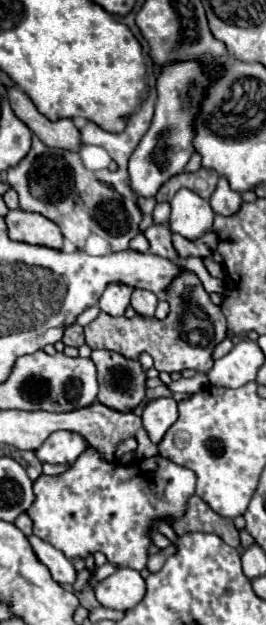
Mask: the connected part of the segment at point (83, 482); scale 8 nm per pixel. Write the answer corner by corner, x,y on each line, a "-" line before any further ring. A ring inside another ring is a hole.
90,446
86,452
80,454
80,458
74,462
74,466
68,472
60,476
42,474
34,482
36,500
28,508
28,516
34,520
34,534
46,540
48,544
56,546
58,550
62,550
70,560
74,560
76,556
86,558
88,554
100,550
108,556
108,562
114,562
120,568
130,566
134,570
142,570
148,560
148,546
152,546
150,520
154,520
156,516
160,518
182,516
188,498
194,494
194,488
196,488
196,474
162,456
140,460
138,464
130,464
130,466
120,466
116,462
102,460
100,454

